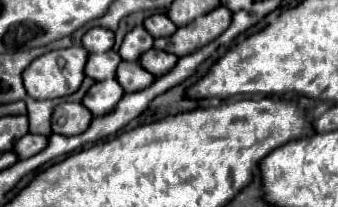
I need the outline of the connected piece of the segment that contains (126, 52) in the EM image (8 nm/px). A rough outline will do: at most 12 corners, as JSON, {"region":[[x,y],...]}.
{"region":[[143,26],[125,36],[119,54],[125,62],[137,62],[153,48],[153,38]]}

